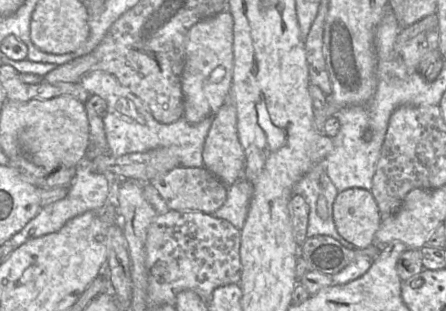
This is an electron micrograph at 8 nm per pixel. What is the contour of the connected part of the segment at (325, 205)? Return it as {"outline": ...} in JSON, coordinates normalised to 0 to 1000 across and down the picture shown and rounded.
{"outline":[[[724,527],[702,534],[657,601],[657,624],[682,637],[695,666],[688,765],[735,756],[783,804],[798,801],[791,785],[767,765],[744,704],[744,662],[760,621],[733,566]]]}

